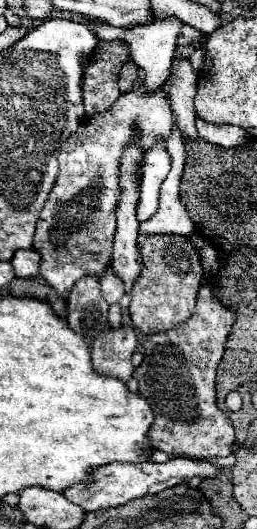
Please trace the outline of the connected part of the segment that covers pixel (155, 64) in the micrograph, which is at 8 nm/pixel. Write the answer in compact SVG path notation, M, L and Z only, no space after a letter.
M166 17L166 19L154 19L148 25L140 25L140 27L132 27L132 29L118 29L112 25L100 25L96 29L96 35L100 35L104 41L124 39L132 49L132 61L144 71L144 87L152 91L152 89L162 87L166 83L168 67L172 65L174 51L176 51L176 39L178 39L182 25L184 23L180 23L180 19Z

